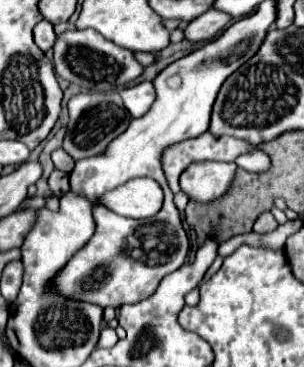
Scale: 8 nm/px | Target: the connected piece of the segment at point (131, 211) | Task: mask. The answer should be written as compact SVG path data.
M132 179L104 195L104 205L112 211L135 219L154 215L162 207L162 189L152 179Z

